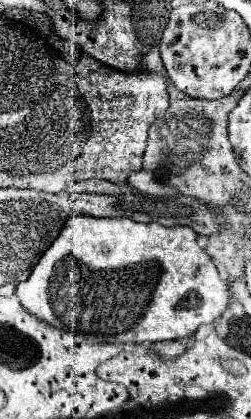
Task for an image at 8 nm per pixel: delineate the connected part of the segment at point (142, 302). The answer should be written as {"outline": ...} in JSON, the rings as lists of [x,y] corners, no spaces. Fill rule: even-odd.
{"outline":[[[72,215],[68,219],[66,227],[60,231],[60,235],[50,245],[50,249],[42,255],[38,265],[32,269],[30,277],[18,283],[16,295],[20,297],[20,303],[28,313],[46,321],[52,327],[76,331],[76,333],[88,333],[88,335],[102,335],[106,339],[114,339],[114,343],[158,343],[158,341],[188,337],[196,333],[200,325],[212,323],[214,319],[218,319],[230,301],[230,291],[226,283],[222,283],[216,265],[206,255],[206,251],[198,245],[198,235],[190,227],[164,227],[158,223],[136,223],[132,219],[96,219],[96,217],[82,217],[82,215]]]}

